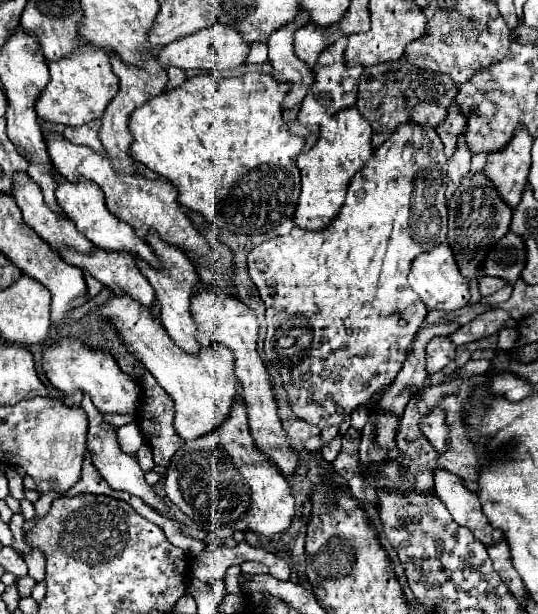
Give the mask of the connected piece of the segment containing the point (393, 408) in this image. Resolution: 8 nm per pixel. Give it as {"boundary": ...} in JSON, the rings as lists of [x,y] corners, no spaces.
{"boundary":[[[435,323],[435,325],[429,325],[419,331],[419,335],[413,343],[413,351],[409,353],[407,361],[403,363],[403,369],[399,371],[395,383],[387,389],[387,393],[381,399],[381,413],[392,412],[398,417],[403,415],[405,405],[409,403],[413,393],[417,389],[421,389],[427,381],[427,373],[425,373],[427,343],[431,341],[431,337],[449,335],[449,329],[455,331],[457,327],[461,327],[461,325],[459,323]]]}

